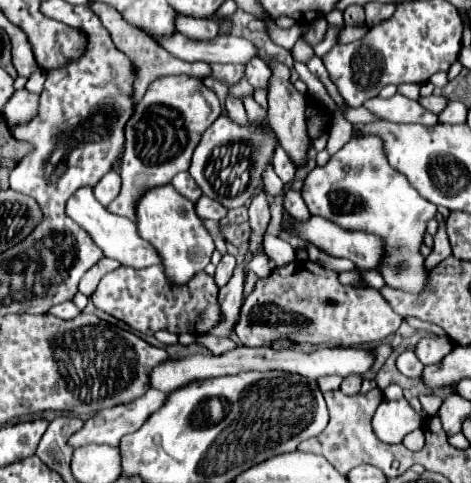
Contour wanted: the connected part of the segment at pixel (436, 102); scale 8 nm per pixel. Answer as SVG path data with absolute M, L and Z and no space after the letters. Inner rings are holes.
M429 95L429 97L421 97L419 103L421 103L425 109L429 109L431 113L437 113L437 115L439 115L439 113L447 107L449 99L443 97L443 95Z

